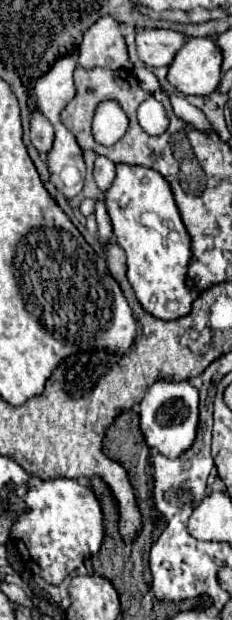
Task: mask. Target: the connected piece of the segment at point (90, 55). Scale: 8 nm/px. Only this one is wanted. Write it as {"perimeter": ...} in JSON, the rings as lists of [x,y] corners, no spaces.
{"perimeter":[[[114,17],[98,19],[86,33],[78,49],[78,67],[132,69],[120,27]]]}

